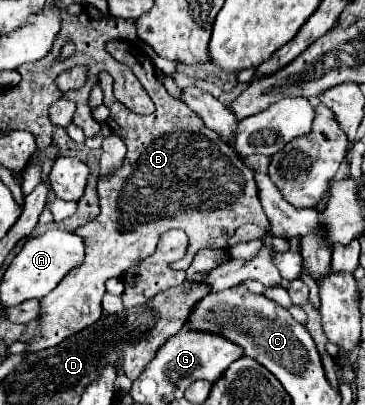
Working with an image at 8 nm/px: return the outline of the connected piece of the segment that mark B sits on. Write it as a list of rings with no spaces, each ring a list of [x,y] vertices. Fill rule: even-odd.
[[[108,42],[106,50],[133,70],[153,98],[155,112],[151,116],[129,112],[129,108],[113,96],[113,78],[107,72],[99,76],[99,86],[105,96],[103,104],[111,110],[107,126],[123,138],[127,154],[119,170],[99,178],[101,214],[75,230],[85,238],[85,262],[75,272],[69,272],[69,276],[41,300],[43,330],[31,340],[27,350],[57,346],[65,338],[97,322],[103,314],[101,300],[105,296],[105,282],[111,276],[123,276],[123,272],[151,256],[161,234],[171,228],[181,228],[189,236],[187,254],[181,262],[171,264],[173,270],[187,270],[199,250],[227,250],[229,238],[241,224],[255,224],[267,232],[271,230],[253,172],[227,142],[205,128],[201,116],[165,90],[157,80],[151,58],[145,56],[139,44],[120,44],[125,43]]]

